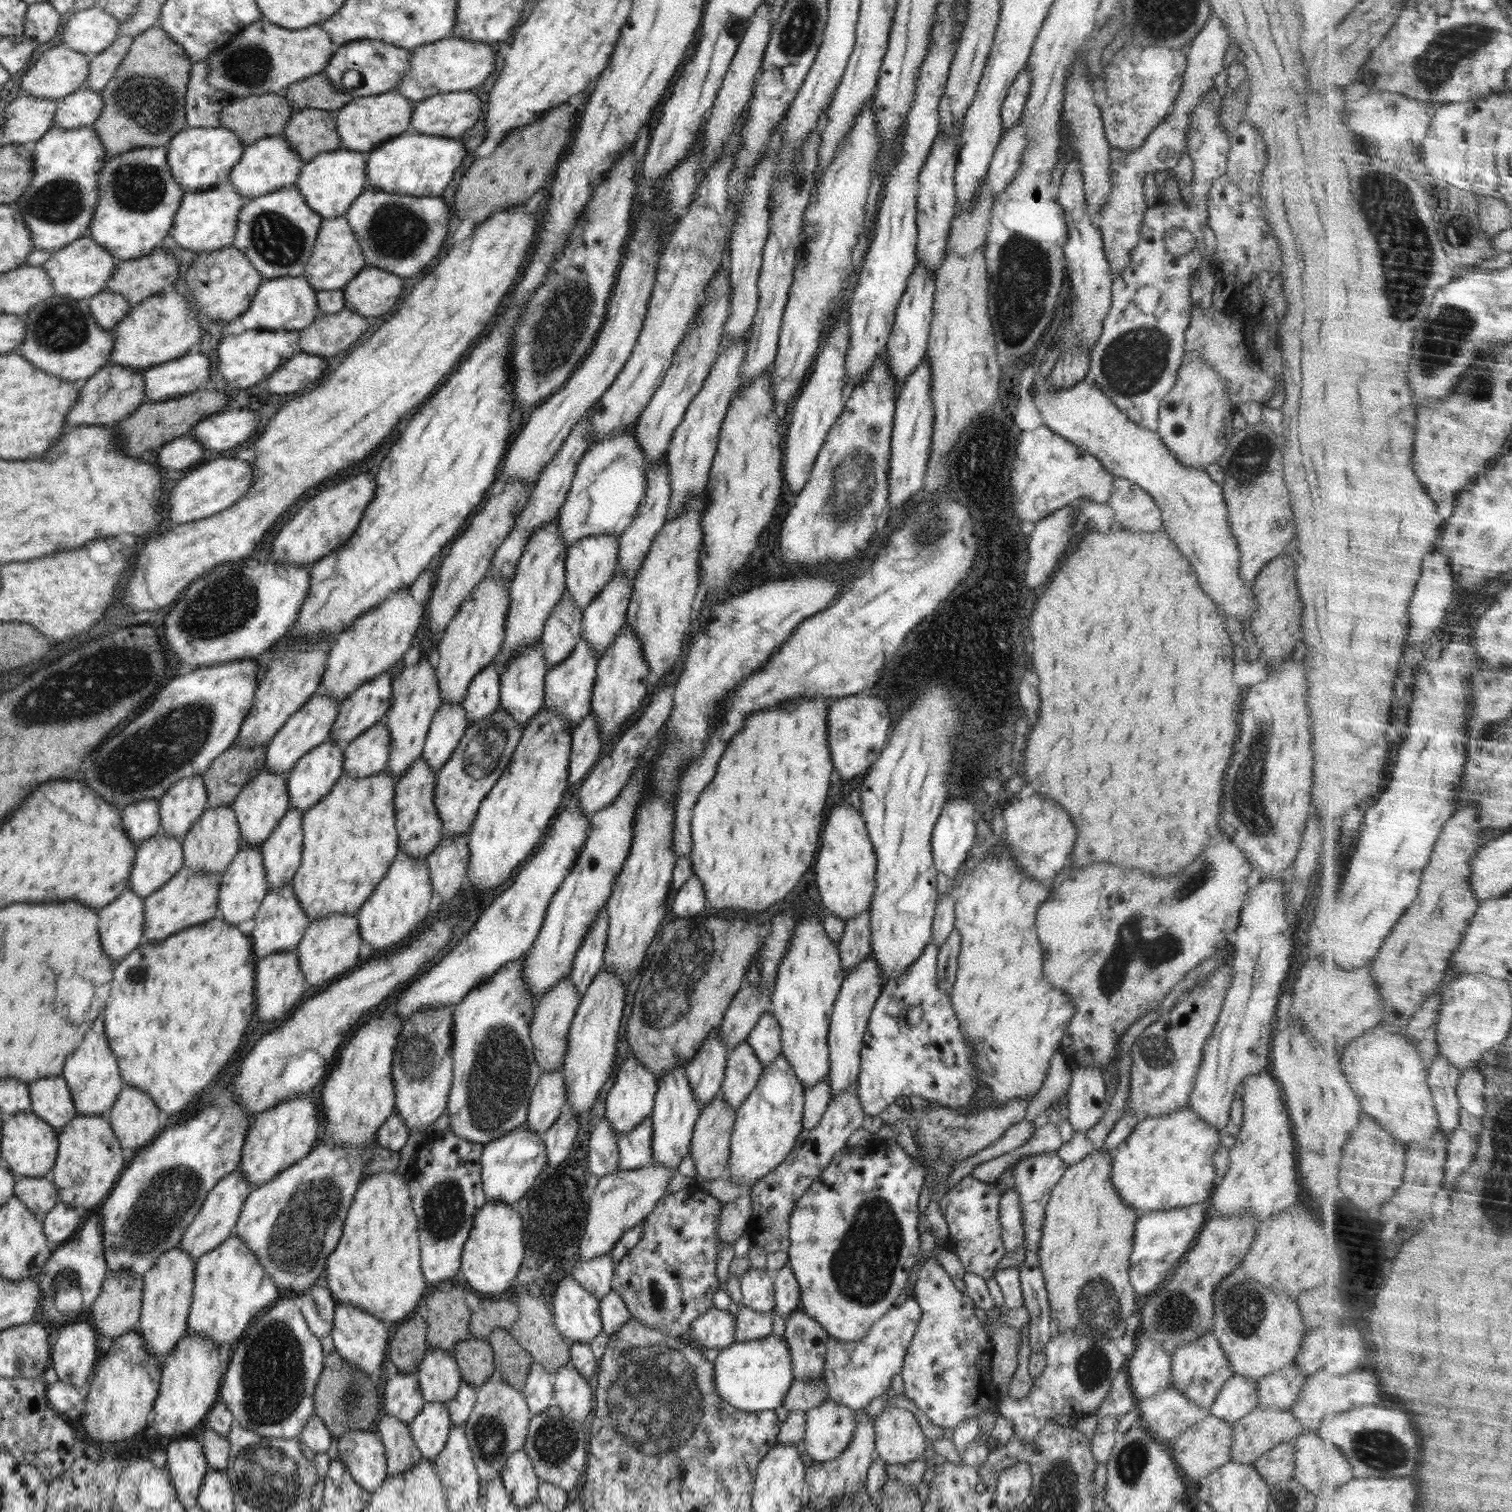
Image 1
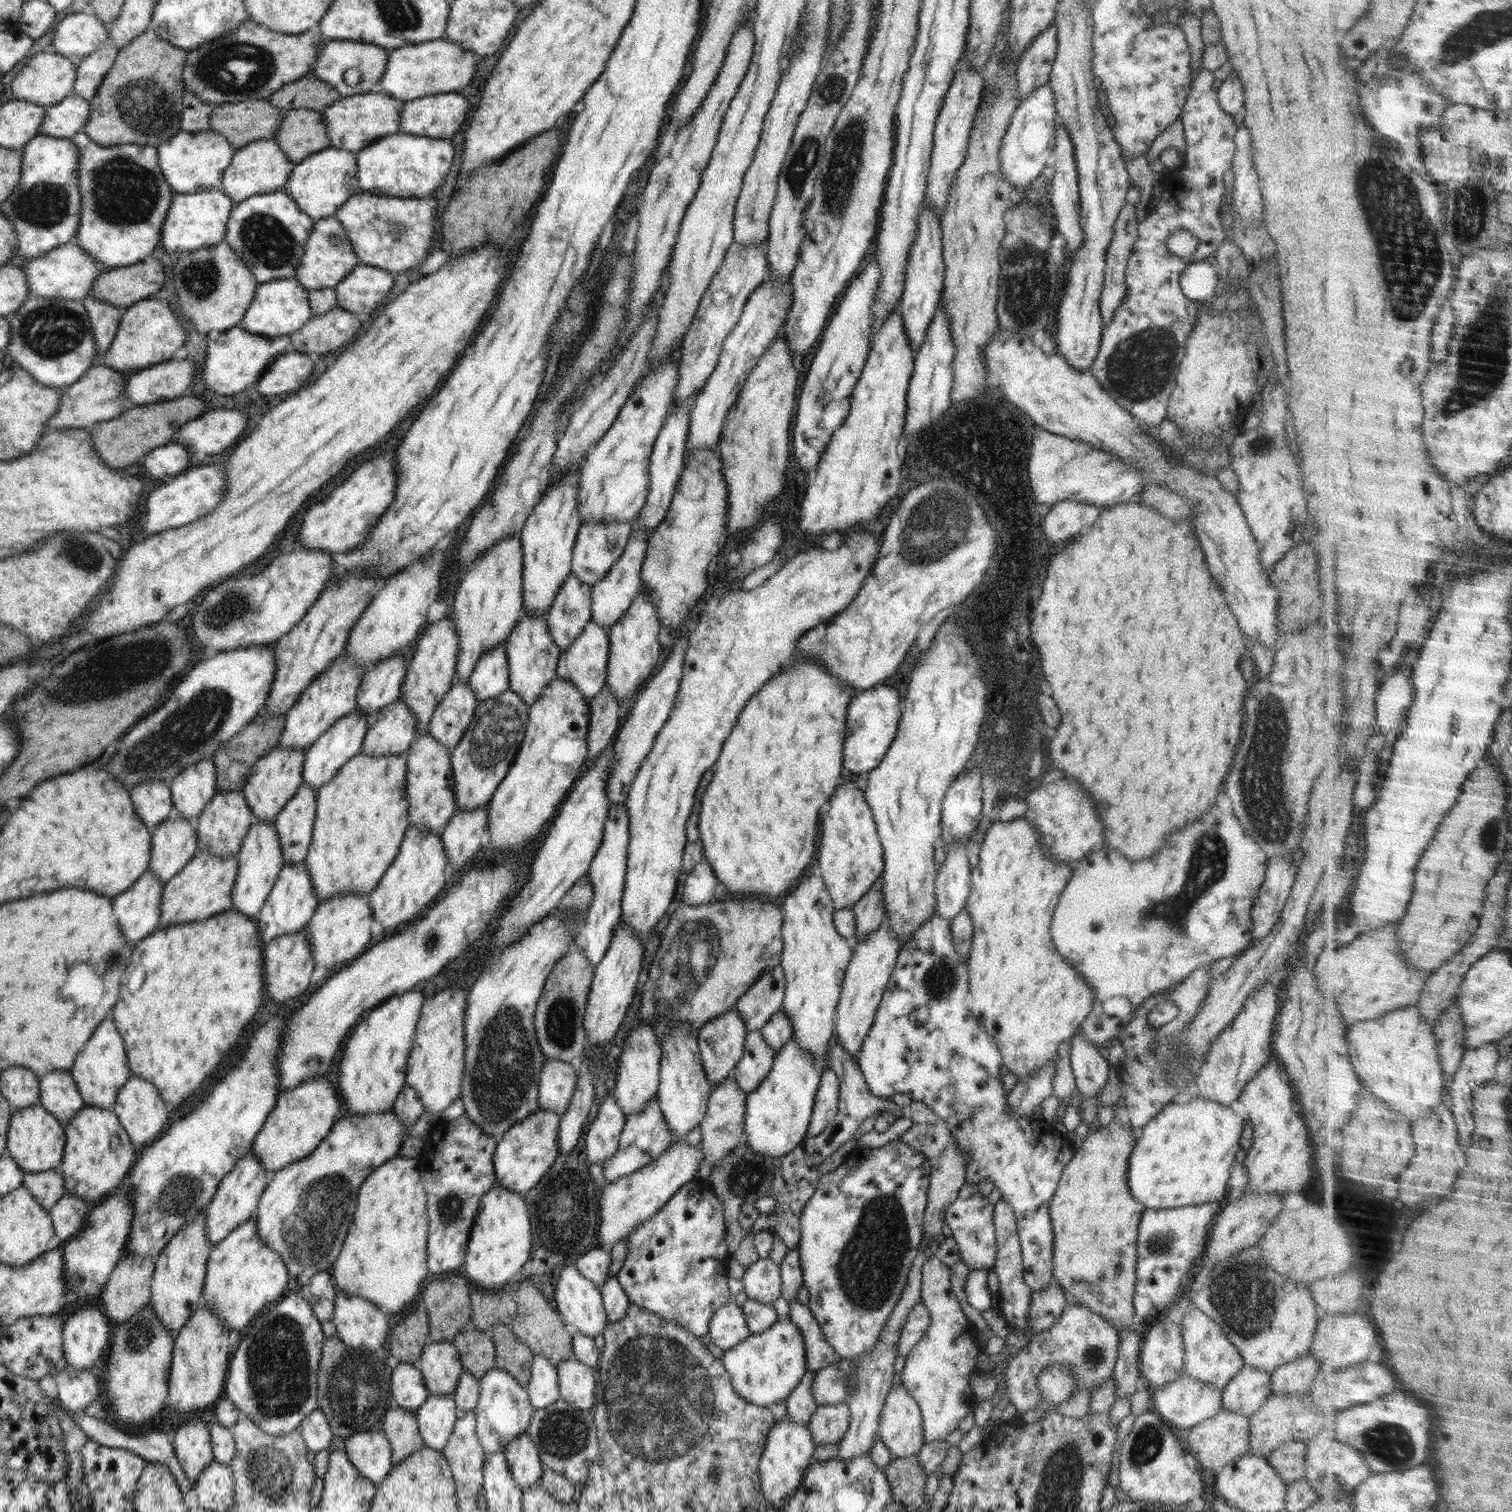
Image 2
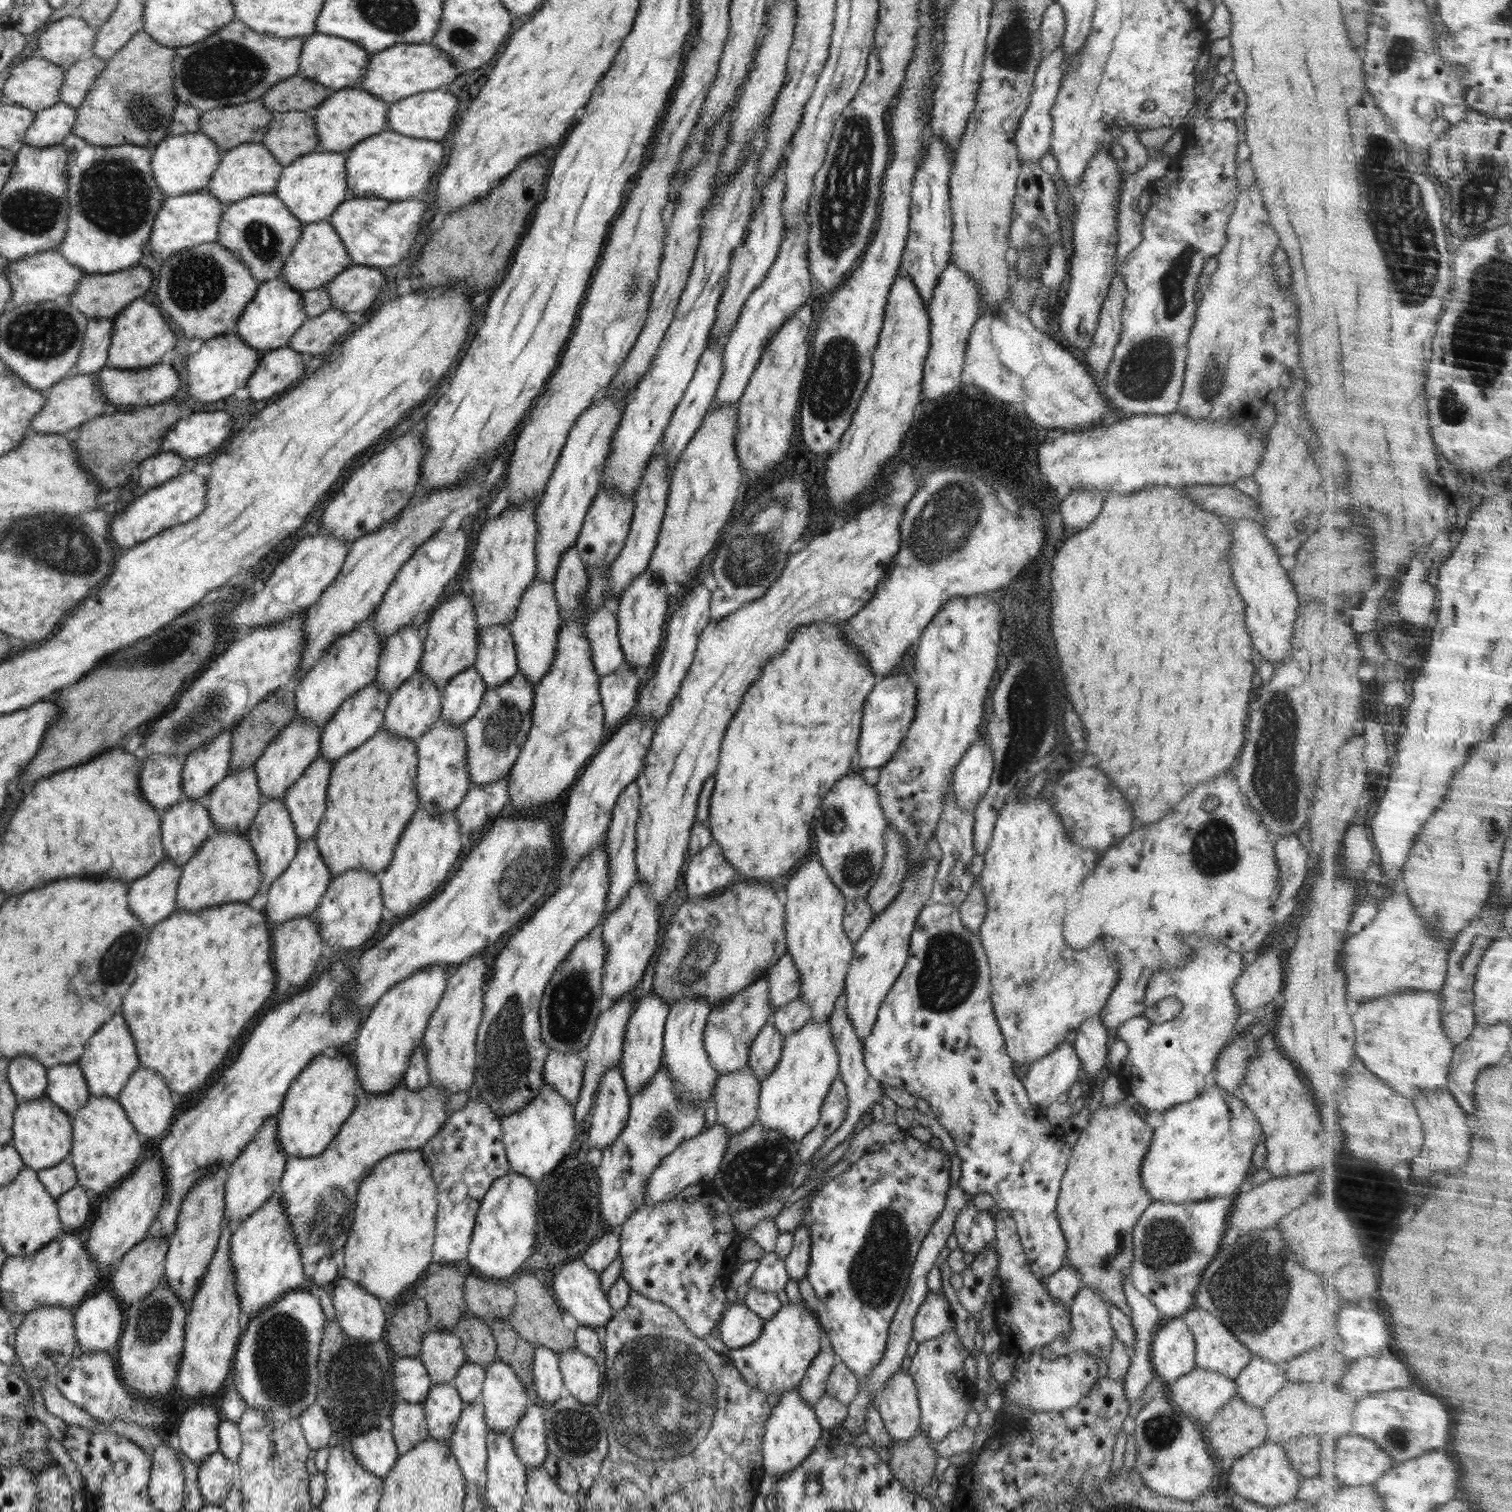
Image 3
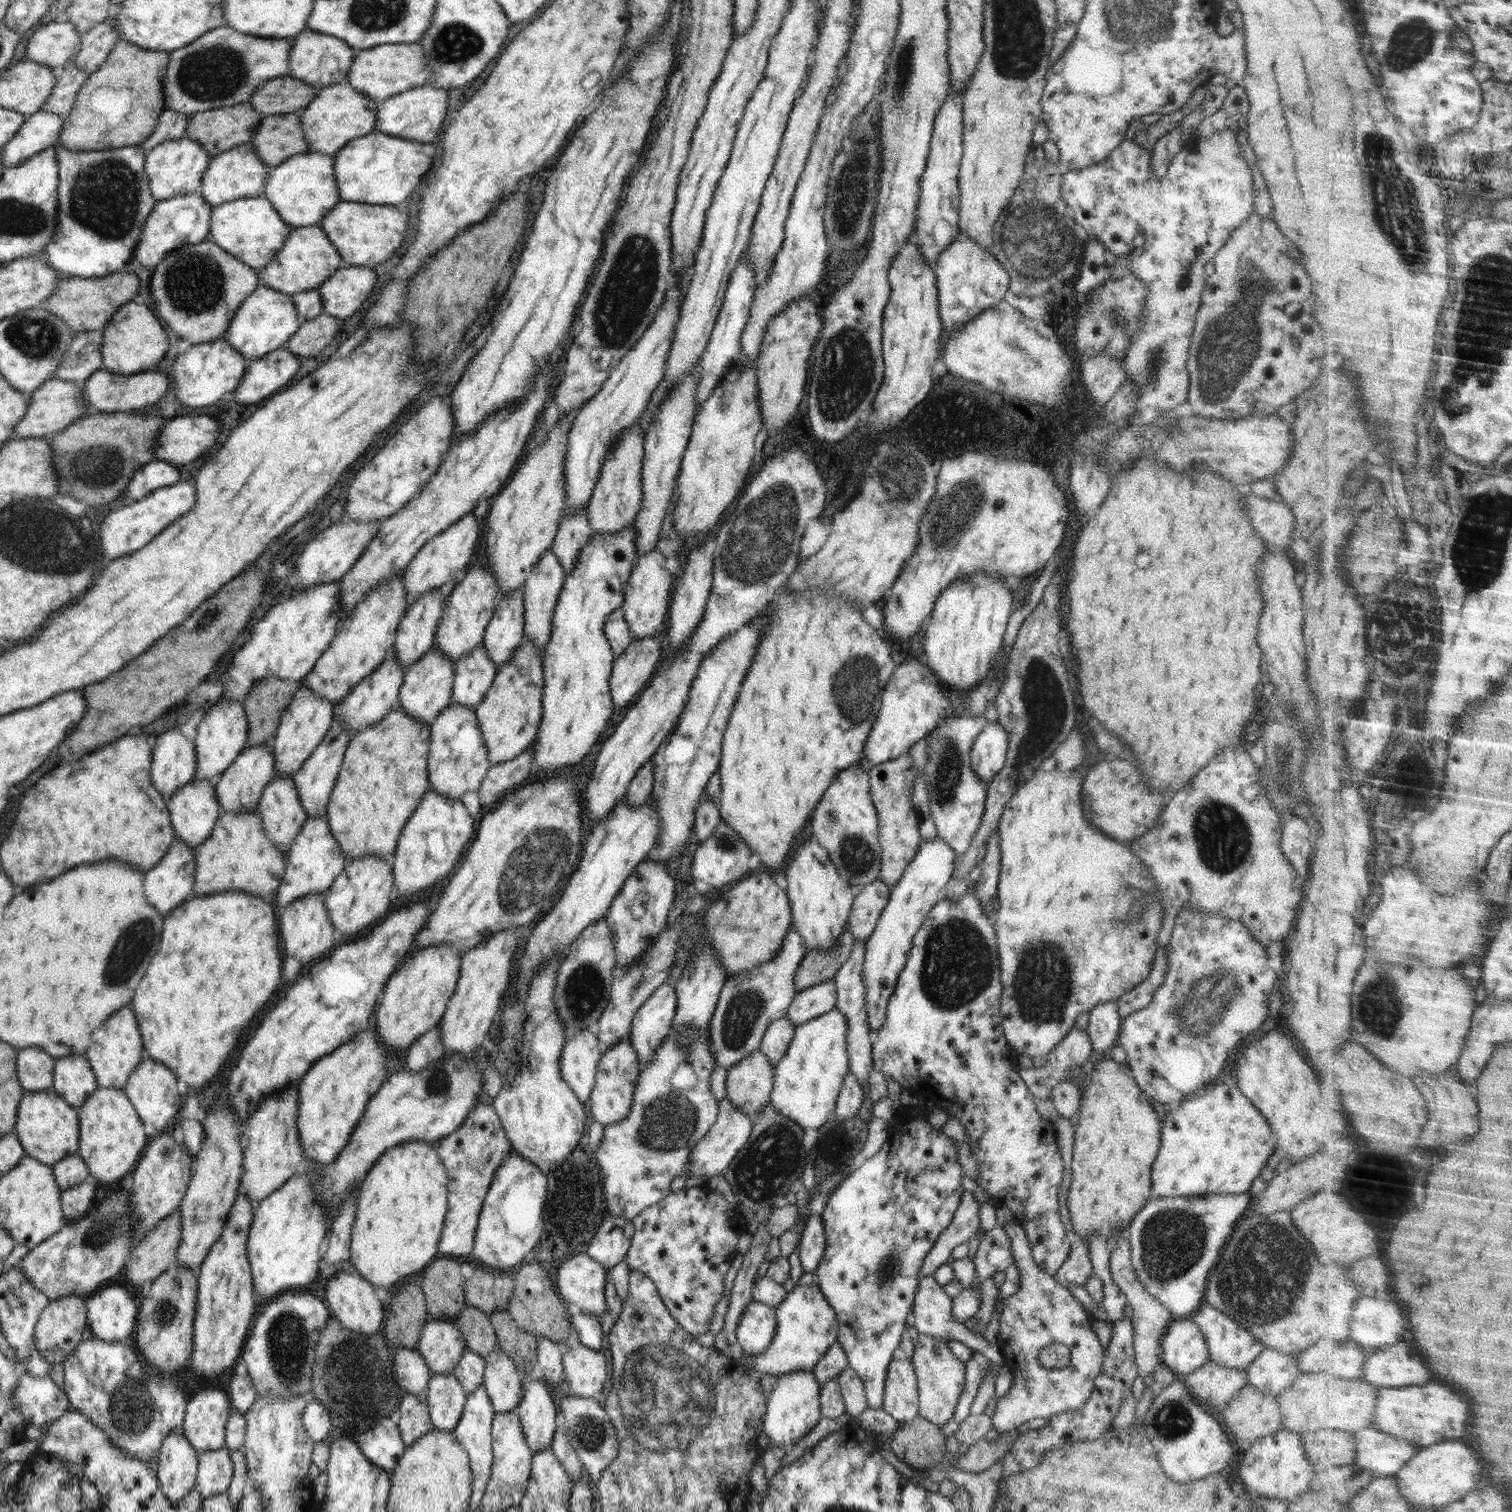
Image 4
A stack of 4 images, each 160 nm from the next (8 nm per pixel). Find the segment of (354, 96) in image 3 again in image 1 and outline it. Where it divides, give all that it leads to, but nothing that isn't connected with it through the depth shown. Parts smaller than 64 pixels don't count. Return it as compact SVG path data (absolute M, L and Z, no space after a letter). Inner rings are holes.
M394 92L351 99L334 113L338 114L334 117L336 130L341 138L341 148L366 155L398 134L406 132L411 126L414 103Z

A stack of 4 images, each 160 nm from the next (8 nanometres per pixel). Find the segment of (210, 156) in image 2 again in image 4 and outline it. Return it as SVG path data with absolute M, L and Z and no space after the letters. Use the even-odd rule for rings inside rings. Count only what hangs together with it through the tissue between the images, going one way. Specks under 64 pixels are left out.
M187 136L178 140L162 141L145 153L145 171L148 177L152 196L156 201L168 200L175 196L199 194L202 177L206 169L210 154L195 140Z

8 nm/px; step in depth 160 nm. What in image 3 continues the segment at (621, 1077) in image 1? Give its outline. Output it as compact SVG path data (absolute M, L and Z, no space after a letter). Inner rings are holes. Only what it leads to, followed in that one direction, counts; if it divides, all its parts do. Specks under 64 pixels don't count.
M652 991L646 997L640 997L628 1019L620 1063L626 1090L630 1096L640 1092L662 1067L665 1022L669 1013L669 1006L670 1004L661 996Z

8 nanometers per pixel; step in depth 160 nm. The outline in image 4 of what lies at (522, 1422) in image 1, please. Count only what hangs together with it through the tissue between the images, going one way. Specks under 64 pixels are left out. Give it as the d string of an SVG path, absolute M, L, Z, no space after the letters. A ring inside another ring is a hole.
M497 1348L485 1359L483 1385L494 1412L514 1411L522 1401L523 1381L516 1365Z

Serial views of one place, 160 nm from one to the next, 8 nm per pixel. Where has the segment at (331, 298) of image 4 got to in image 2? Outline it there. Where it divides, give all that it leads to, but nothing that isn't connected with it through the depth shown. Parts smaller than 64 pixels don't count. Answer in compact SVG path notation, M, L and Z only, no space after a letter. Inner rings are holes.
M358 263L335 287L337 307L371 315L394 288L395 278L385 270Z

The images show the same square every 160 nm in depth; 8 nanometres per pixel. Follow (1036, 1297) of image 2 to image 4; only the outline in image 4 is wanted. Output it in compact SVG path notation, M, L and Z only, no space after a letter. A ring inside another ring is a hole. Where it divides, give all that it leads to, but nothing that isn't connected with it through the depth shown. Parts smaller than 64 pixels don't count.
M1073 1238L1068 1258L1058 1272L1054 1274L1054 1279L1066 1289L1072 1285L1085 1286L1090 1276L1093 1275L1092 1261L1090 1261L1089 1241L1083 1238Z

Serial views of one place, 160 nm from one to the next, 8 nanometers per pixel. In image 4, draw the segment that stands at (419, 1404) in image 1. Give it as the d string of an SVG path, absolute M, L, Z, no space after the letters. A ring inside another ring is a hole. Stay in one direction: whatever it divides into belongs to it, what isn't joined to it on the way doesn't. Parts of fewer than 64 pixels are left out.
M396 1348L394 1354L395 1383L410 1395L422 1395L427 1391L432 1372L416 1349Z

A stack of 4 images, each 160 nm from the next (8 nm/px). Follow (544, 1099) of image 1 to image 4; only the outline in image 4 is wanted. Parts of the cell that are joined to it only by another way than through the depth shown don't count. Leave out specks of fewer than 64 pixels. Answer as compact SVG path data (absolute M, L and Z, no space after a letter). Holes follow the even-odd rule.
M585 1028L567 1039L559 1058L562 1078L583 1103L587 1116L591 1116L588 1100L603 1052L595 1028Z

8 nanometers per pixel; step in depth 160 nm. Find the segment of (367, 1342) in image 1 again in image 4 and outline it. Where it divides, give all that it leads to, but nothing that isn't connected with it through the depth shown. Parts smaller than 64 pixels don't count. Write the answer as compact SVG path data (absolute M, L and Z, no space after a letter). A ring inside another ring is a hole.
M340 1271L328 1279L324 1292L330 1314L335 1317L342 1327L361 1334L376 1334L383 1328L384 1306L377 1298L373 1285L360 1277L358 1273Z

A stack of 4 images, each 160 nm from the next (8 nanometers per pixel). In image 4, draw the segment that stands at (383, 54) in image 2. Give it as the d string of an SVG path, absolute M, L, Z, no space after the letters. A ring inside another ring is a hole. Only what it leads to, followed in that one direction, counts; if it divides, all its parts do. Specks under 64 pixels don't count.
M312 29L303 30L292 40L289 56L289 74L302 82L308 82L317 90L344 82L350 70L356 50L339 38L316 32Z

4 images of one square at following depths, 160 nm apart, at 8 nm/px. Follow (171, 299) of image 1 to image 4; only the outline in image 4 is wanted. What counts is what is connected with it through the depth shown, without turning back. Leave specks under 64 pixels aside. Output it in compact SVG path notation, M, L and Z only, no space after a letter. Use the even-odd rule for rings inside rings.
M133 301L118 309L102 332L102 368L113 373L129 375L153 370L169 347L167 334L153 312L145 304Z

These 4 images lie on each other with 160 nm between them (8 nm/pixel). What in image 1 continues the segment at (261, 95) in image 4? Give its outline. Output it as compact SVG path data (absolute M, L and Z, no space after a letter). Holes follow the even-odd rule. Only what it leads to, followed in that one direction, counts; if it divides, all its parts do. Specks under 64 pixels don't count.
M323 72L292 83L285 97L292 108L320 109L333 113L351 101L349 95L334 88Z

